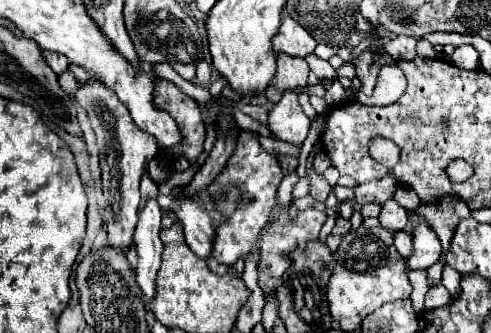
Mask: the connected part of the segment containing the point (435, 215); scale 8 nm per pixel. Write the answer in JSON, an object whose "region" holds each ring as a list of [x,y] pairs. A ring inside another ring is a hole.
{"region":[[[445,197],[441,201],[441,205],[427,205],[427,203],[421,205],[415,211],[415,215],[419,219],[425,219],[435,229],[435,233],[443,245],[443,251],[447,251],[459,219],[471,217],[471,209],[457,197]]]}

